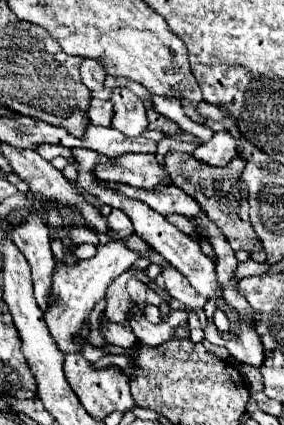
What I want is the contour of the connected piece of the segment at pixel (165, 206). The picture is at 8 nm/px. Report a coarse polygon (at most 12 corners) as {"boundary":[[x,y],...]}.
{"boundary":[[178,186],[132,188],[128,198],[142,200],[164,216],[202,214],[200,204]]}

